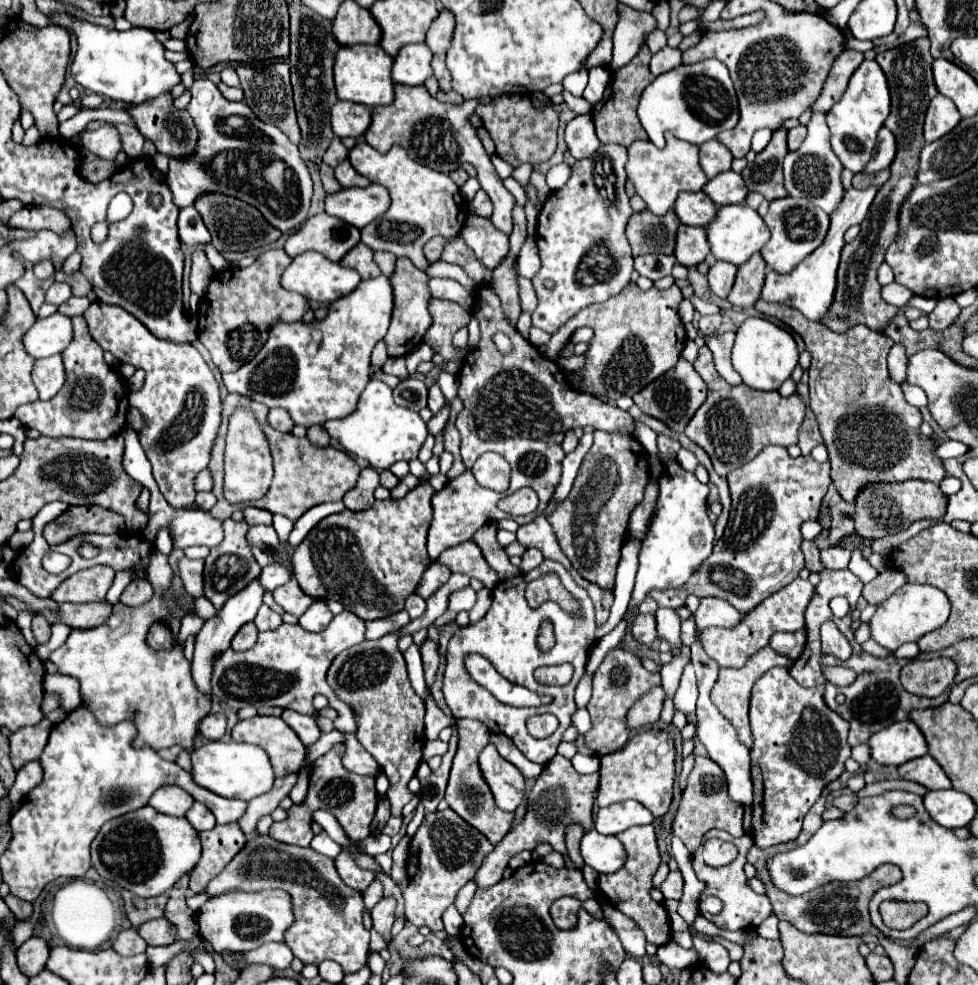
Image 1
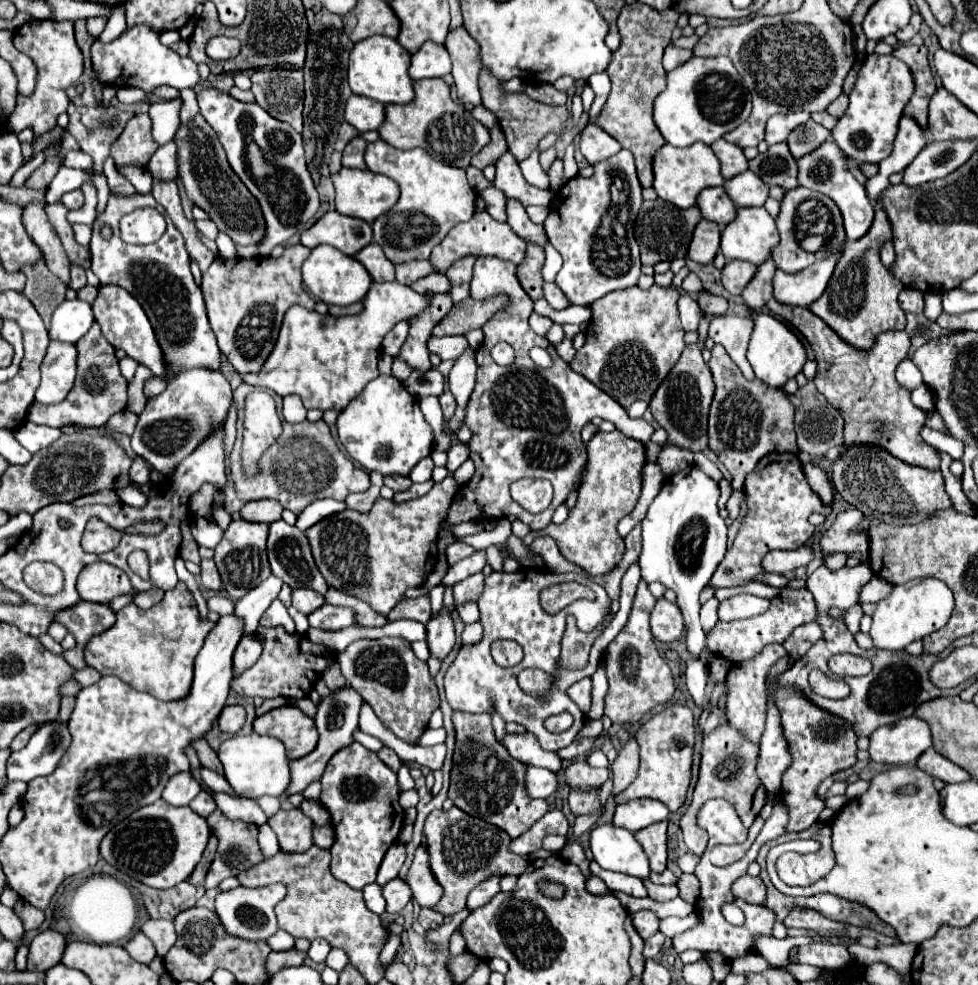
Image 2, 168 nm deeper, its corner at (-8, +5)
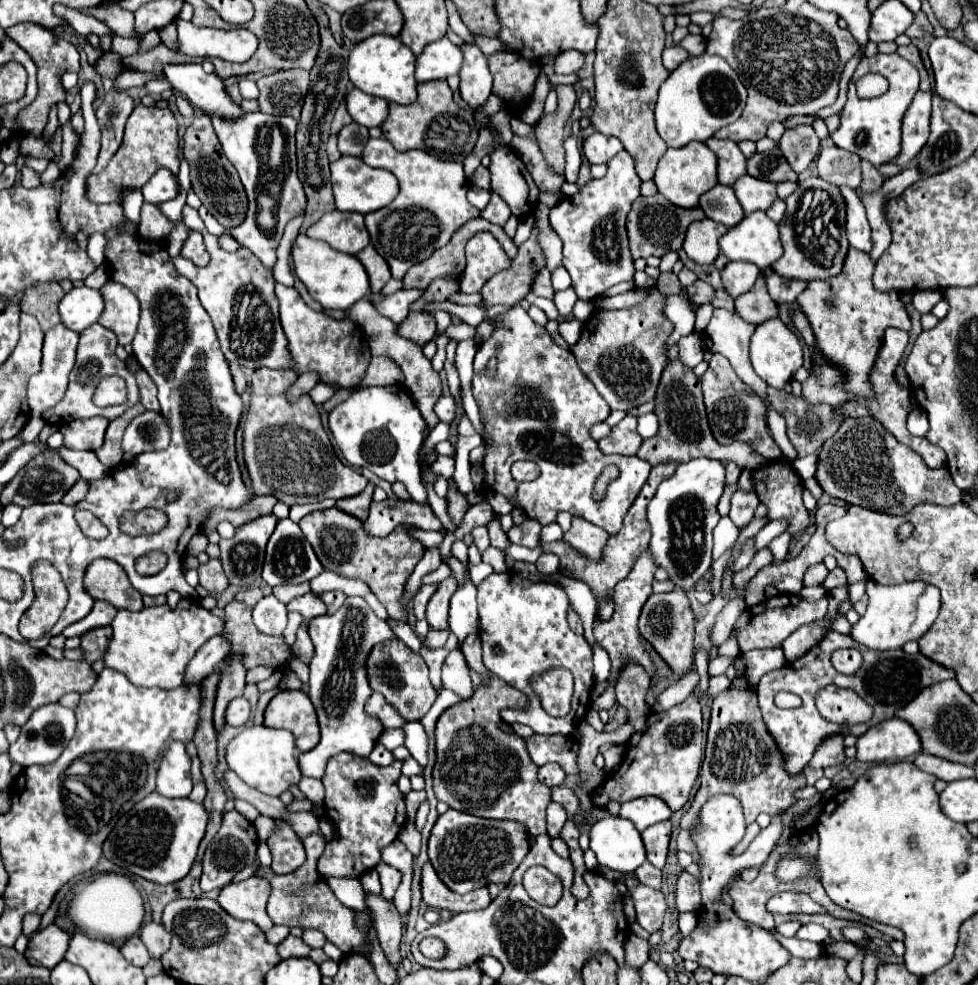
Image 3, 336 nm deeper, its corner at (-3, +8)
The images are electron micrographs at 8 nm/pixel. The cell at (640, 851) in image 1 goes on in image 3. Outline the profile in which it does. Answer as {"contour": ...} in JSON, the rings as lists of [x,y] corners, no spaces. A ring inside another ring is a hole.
{"contour":[[[660,821],[660,823],[650,825],[648,829],[642,831],[642,841],[644,841],[644,847],[646,847],[646,857],[658,869],[662,869],[664,863],[666,863],[670,833],[672,833],[670,821]]]}

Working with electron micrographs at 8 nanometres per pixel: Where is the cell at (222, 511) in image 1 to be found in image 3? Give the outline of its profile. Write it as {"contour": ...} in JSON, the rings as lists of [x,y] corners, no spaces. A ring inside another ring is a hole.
{"contour":[[[256,369],[250,381],[250,405],[248,405],[248,417],[244,423],[244,463],[246,471],[252,481],[254,495],[274,495],[278,501],[286,503],[288,507],[296,503],[318,503],[328,497],[342,499],[362,493],[368,479],[360,473],[356,473],[352,467],[344,465],[328,439],[328,433],[324,431],[320,423],[318,409],[312,405],[310,397],[304,395],[298,403],[286,405],[284,391],[288,385],[296,381],[296,375],[290,371],[274,371],[274,369]]]}

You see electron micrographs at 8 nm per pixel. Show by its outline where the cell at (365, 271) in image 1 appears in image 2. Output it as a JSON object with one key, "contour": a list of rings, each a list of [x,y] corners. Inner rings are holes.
{"contour":[[[369,244],[361,252],[355,254],[355,260],[359,260],[371,278],[375,282],[391,282],[395,280],[395,266],[387,260],[387,256],[381,252],[379,244]]]}

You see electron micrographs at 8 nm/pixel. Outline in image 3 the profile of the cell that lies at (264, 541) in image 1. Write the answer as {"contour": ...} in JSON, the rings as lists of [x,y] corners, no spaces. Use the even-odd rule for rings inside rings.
{"contour":[[[280,519],[270,541],[266,547],[266,561],[264,561],[264,571],[262,571],[262,579],[268,585],[284,585],[284,583],[304,583],[304,581],[312,581],[316,575],[320,575],[324,571],[324,567],[320,565],[320,561],[316,559],[310,543],[306,541],[304,533],[300,531],[298,523],[290,521],[290,519]]]}

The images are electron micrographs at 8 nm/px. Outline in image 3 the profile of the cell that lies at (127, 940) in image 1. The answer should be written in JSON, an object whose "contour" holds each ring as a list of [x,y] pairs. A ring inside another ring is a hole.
{"contour":[[[136,935],[126,939],[126,943],[120,947],[120,951],[126,957],[126,961],[130,961],[132,965],[138,965],[138,967],[144,967],[148,963],[148,959],[150,959],[146,945]]]}

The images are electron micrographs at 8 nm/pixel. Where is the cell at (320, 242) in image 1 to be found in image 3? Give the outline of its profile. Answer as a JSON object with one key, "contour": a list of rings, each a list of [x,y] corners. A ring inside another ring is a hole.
{"contour":[[[338,209],[324,213],[320,221],[316,221],[306,231],[312,239],[326,241],[332,249],[356,255],[368,245],[368,231],[364,225],[364,217],[360,213],[342,213]]]}

